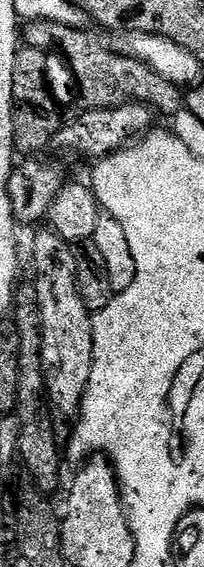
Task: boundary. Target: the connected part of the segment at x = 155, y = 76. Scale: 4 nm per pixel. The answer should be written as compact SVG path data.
M45 19L29 22L23 28L22 39L27 46L36 47L40 51L61 51L68 58L72 66L72 75L84 94L84 107L121 107L127 103L146 103L153 112L160 111L167 117L175 116L186 103L186 95L177 84L171 83L150 65L138 61L132 55L122 55L115 46L99 43L92 35L87 35L87 30L51 23Z

